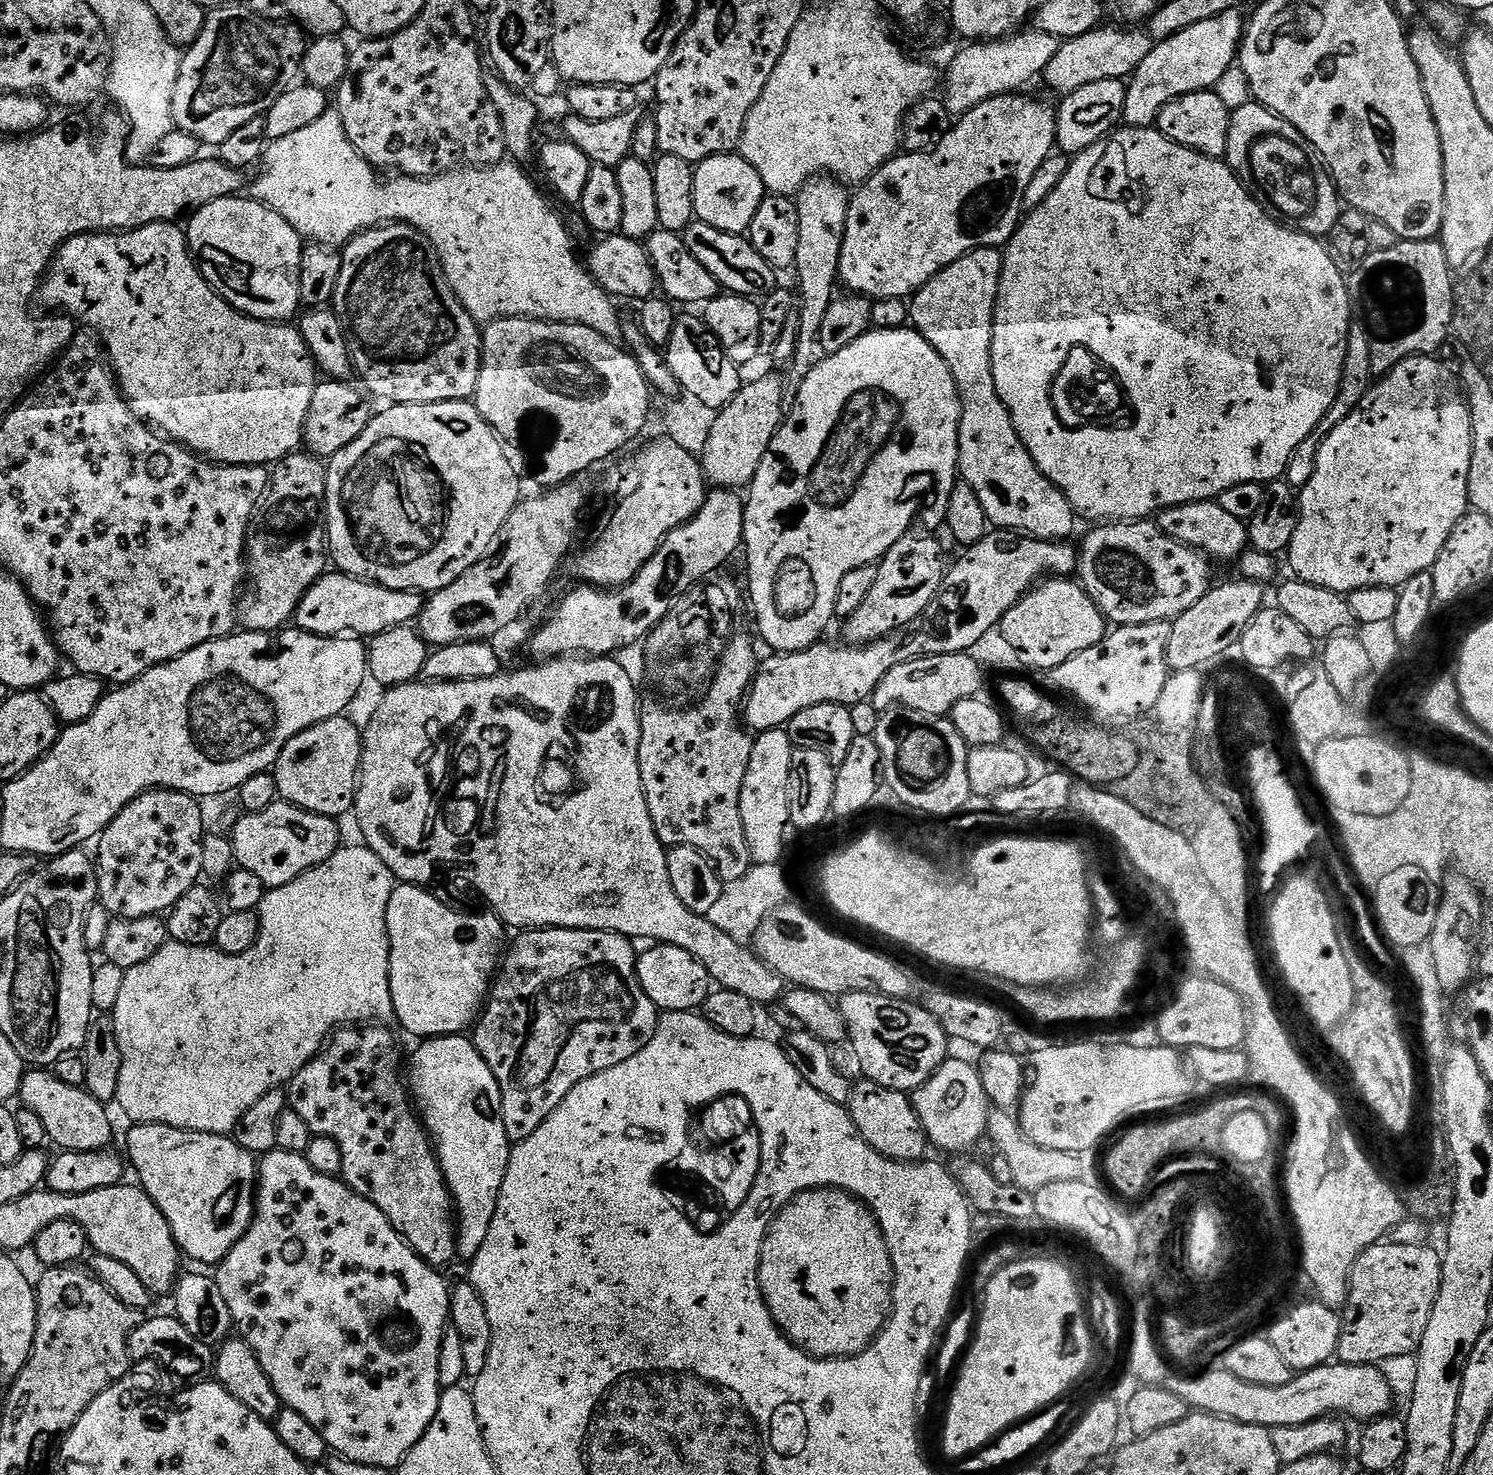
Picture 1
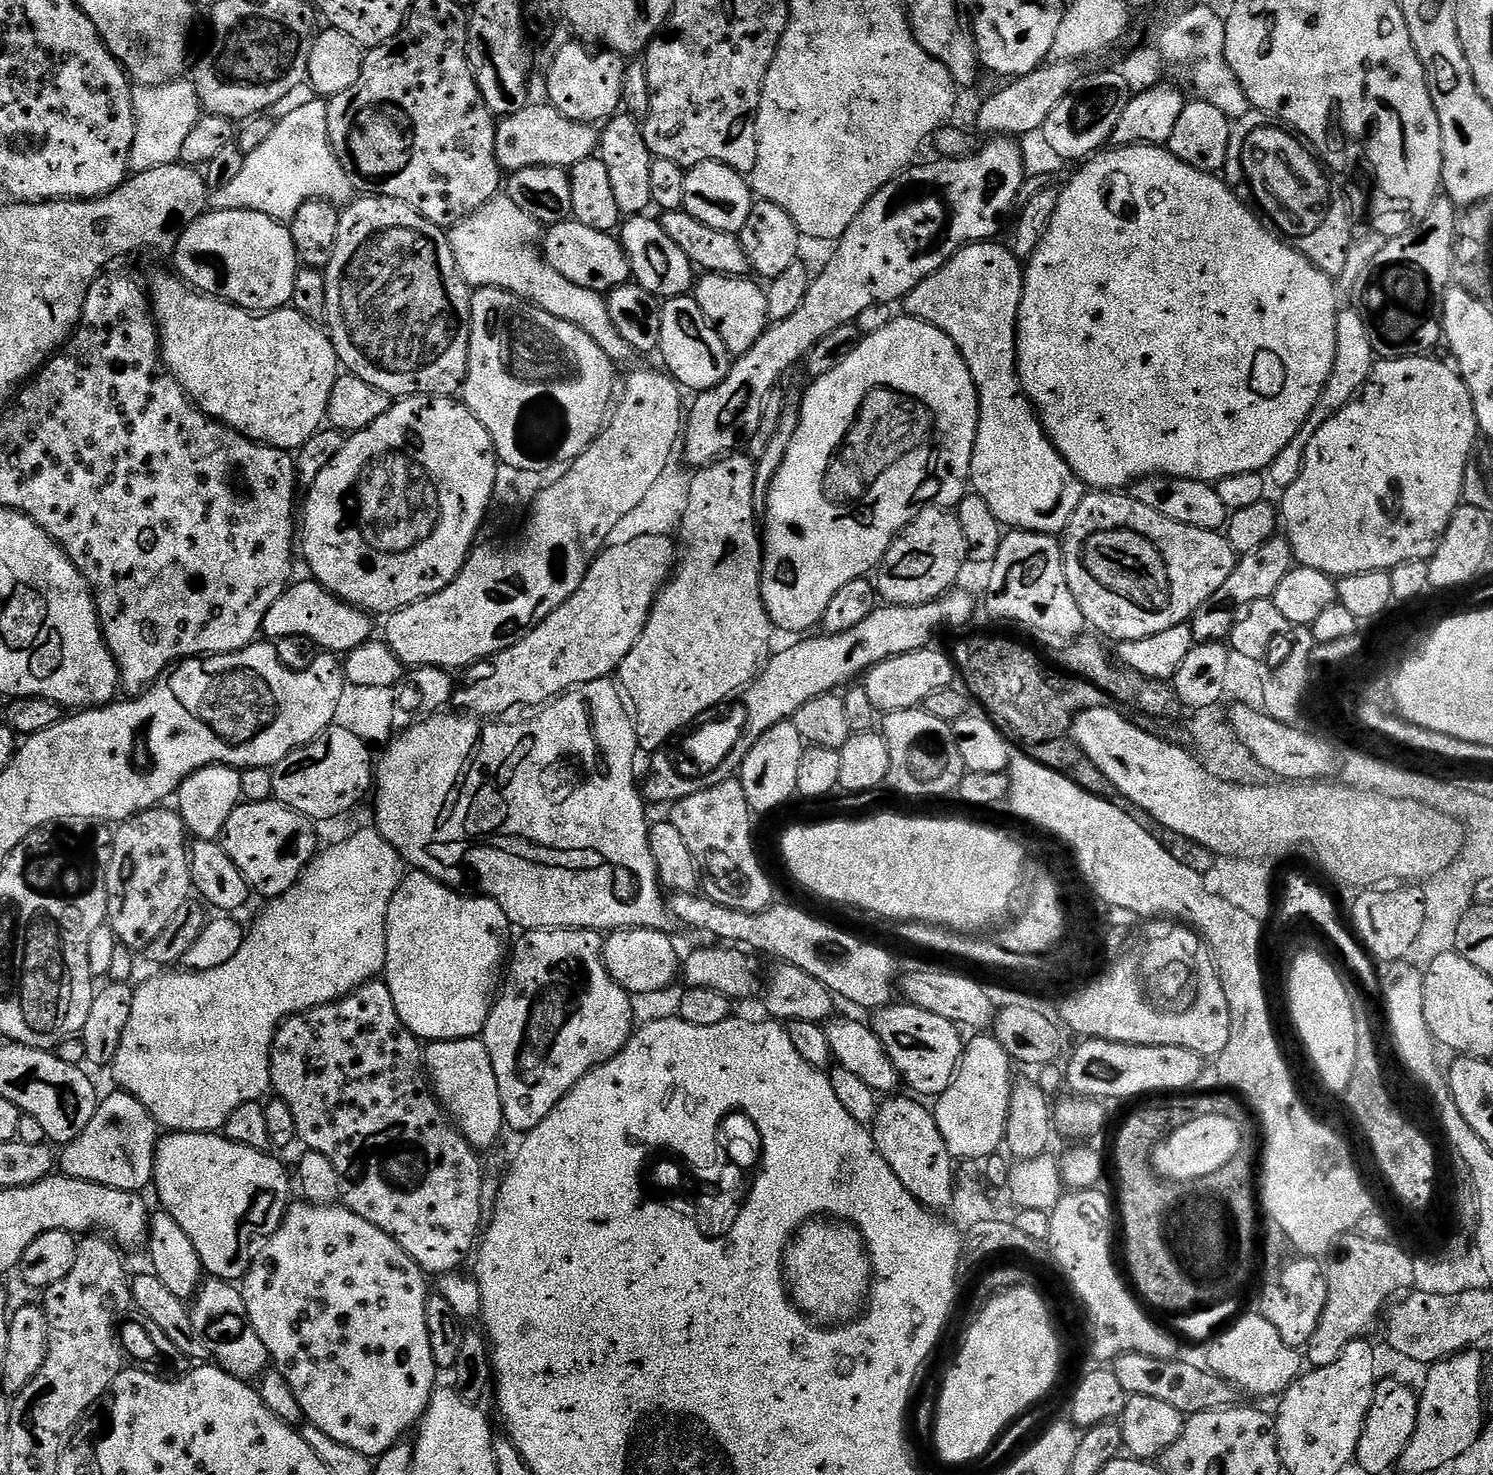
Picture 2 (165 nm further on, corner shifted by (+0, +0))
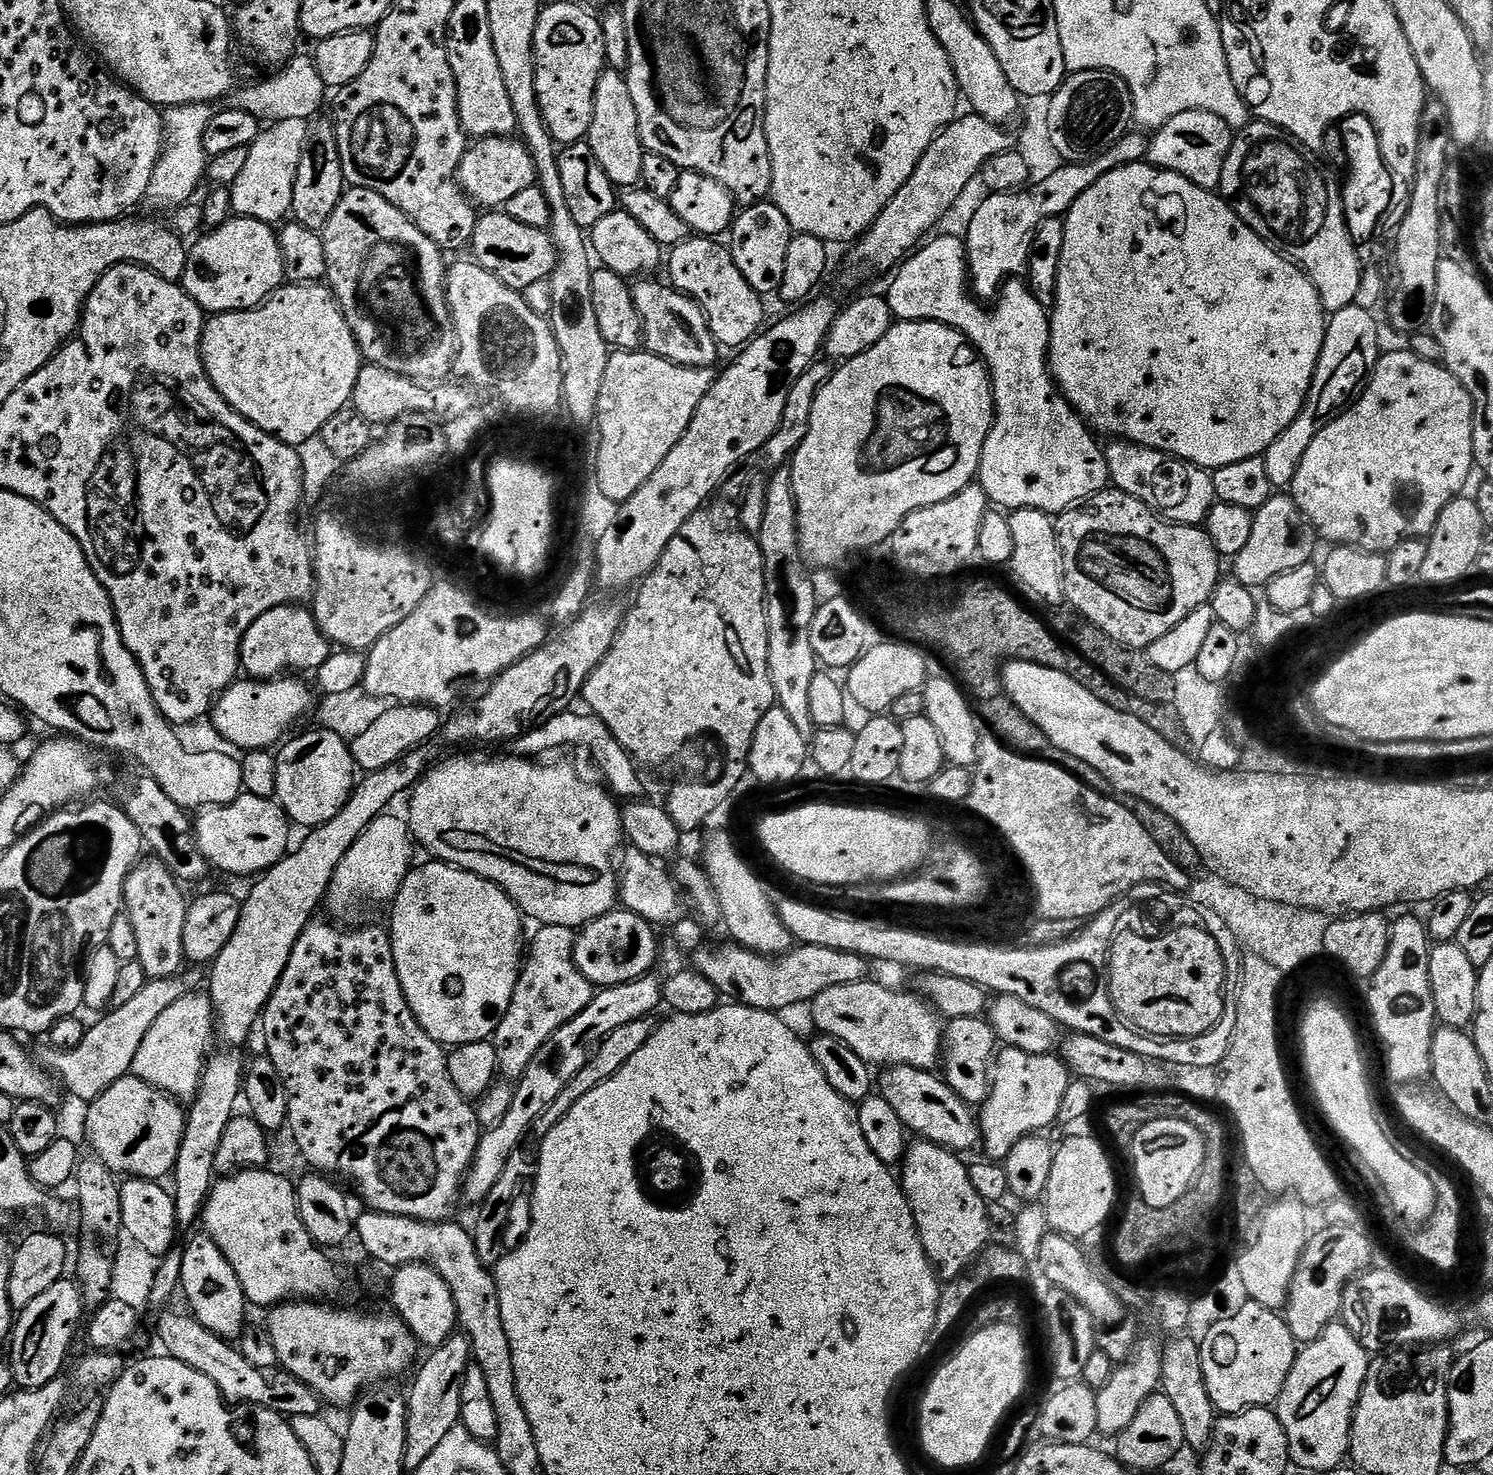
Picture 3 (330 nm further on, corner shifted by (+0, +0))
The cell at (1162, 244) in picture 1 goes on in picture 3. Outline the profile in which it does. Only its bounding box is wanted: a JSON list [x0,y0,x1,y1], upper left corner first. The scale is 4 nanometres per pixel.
[1048,162,1326,470]

